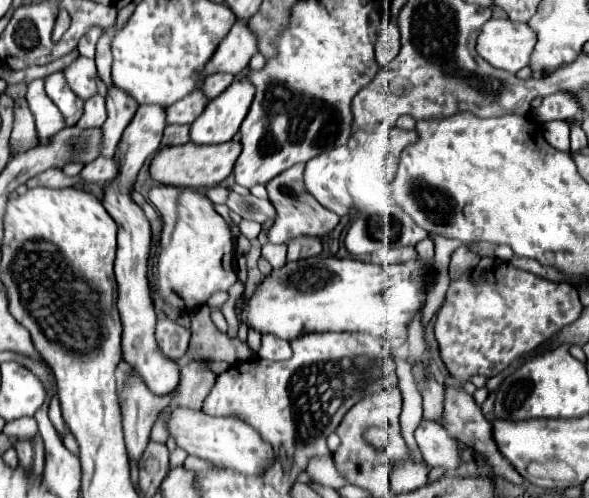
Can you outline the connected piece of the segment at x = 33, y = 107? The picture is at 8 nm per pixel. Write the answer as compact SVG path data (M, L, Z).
M43 80L29 82L27 104L29 104L29 110L35 118L35 130L37 130L39 144L49 144L55 134L59 134L63 128L67 128L63 114L45 94Z

